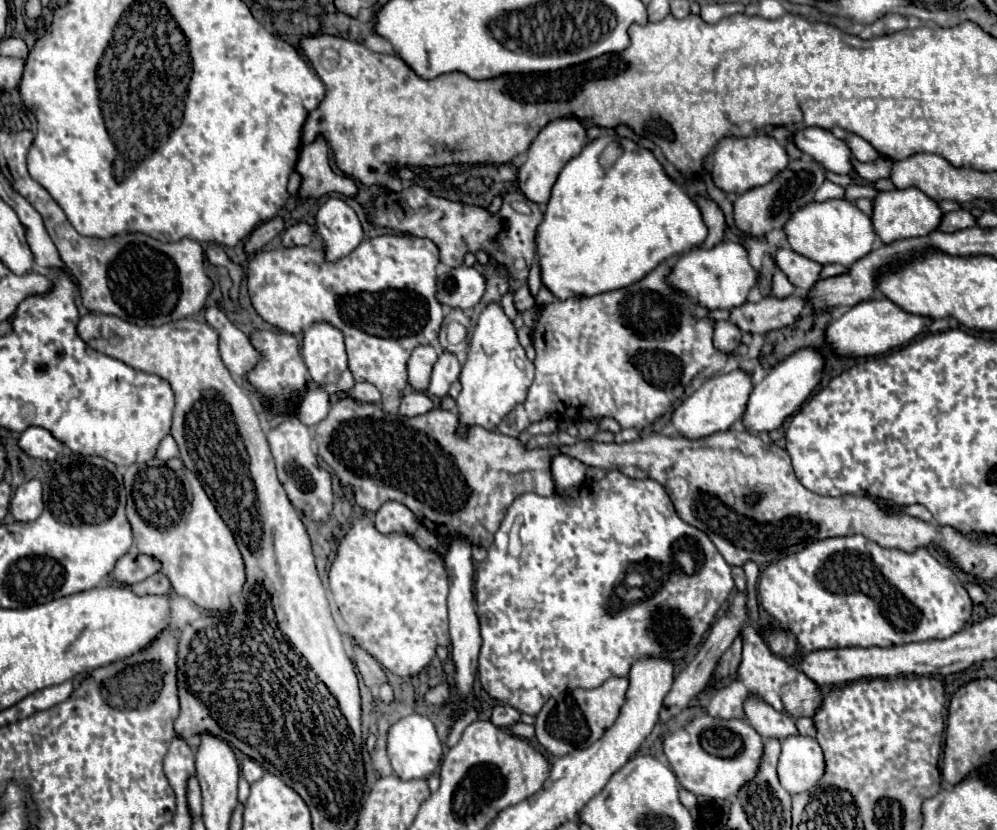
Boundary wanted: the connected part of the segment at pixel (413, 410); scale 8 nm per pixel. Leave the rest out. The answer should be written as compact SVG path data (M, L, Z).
M412 392L412 394L406 394L402 398L402 404L400 404L400 416L420 416L420 414L426 414L434 408L432 400L424 394L424 392Z

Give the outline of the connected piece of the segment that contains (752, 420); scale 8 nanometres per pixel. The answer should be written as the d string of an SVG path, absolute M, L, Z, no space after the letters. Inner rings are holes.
M810 348L798 350L796 354L780 362L776 368L772 368L772 372L752 390L752 396L748 398L748 404L742 416L744 428L752 434L772 432L780 428L784 418L794 414L800 408L800 404L810 396L810 392L816 388L816 384L822 378L822 368L824 368L822 356Z

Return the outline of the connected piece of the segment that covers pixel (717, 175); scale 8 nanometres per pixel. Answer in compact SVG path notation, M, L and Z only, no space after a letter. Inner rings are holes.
M754 136L754 138L724 138L712 156L712 180L714 184L728 194L742 194L752 188L768 184L778 172L788 166L786 150L770 136Z

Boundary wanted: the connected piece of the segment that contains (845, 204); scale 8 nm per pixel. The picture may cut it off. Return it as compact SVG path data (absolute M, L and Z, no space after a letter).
M848 200L810 202L808 206L794 212L790 222L784 226L784 232L794 252L800 252L802 256L816 260L818 264L838 262L838 264L844 264L846 268L850 268L856 260L870 254L876 238L870 218L862 214Z

